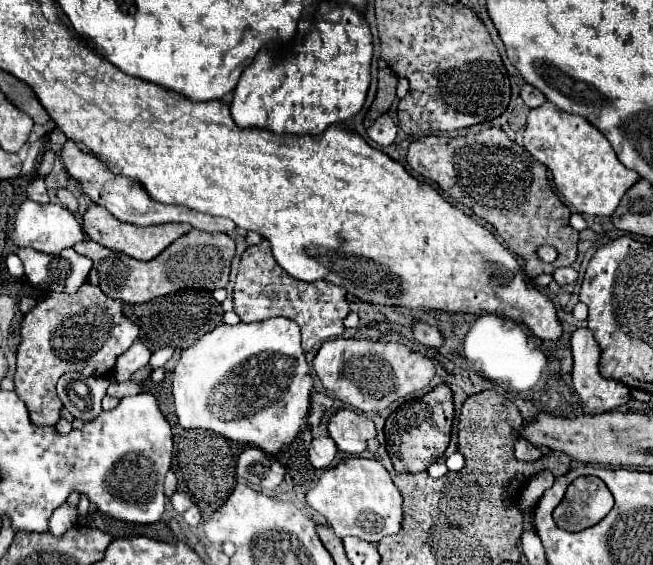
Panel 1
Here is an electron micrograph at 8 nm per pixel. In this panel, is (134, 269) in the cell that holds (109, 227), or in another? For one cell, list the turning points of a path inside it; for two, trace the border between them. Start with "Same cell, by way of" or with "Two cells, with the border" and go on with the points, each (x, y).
Two cells, with the border (89, 239), (135, 259)

